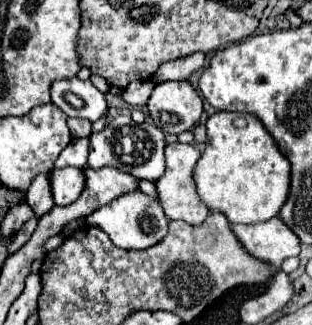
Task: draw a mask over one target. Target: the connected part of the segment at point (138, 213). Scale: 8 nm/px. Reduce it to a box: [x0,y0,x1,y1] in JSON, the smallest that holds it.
[87,191,169,251]

